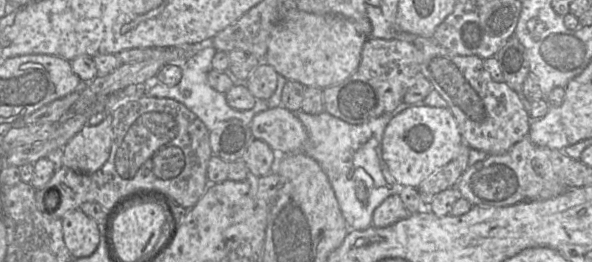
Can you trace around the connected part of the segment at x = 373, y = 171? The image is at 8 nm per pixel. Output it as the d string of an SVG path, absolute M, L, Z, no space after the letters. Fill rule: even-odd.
M402 103L395 111L361 124L348 123L325 110L320 114L295 112L307 133L302 151L315 159L328 176L349 231L372 226L375 209L389 196L399 194L403 187L393 178L383 160L382 139L392 117L409 106Z

